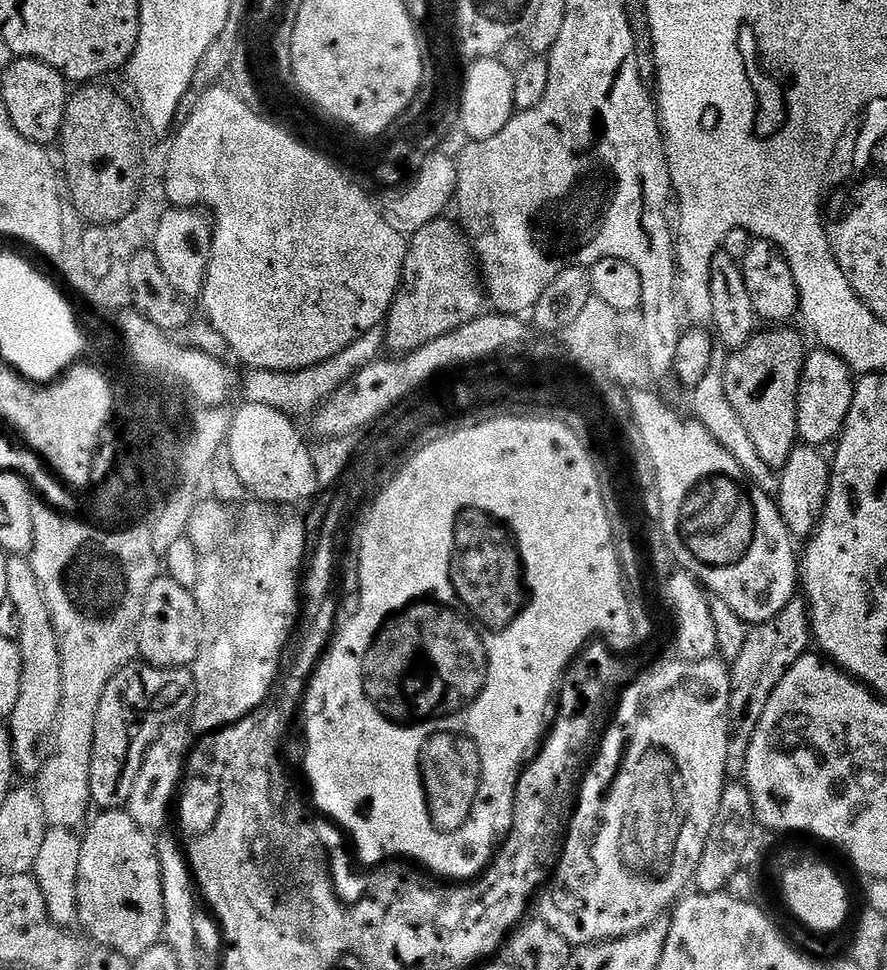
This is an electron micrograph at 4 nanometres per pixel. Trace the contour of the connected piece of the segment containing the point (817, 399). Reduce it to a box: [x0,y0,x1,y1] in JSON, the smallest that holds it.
[796,346,857,446]

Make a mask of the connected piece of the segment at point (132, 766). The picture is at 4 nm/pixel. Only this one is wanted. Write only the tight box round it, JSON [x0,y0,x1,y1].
[90,668,196,810]

